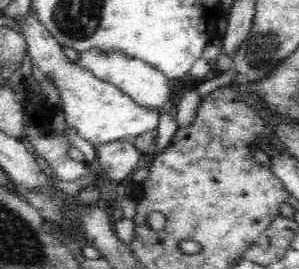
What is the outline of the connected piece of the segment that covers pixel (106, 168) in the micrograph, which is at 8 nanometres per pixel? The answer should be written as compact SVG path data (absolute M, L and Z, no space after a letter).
M127 141L108 142L91 151L98 156L98 164L112 182L129 183L131 175L147 156Z

